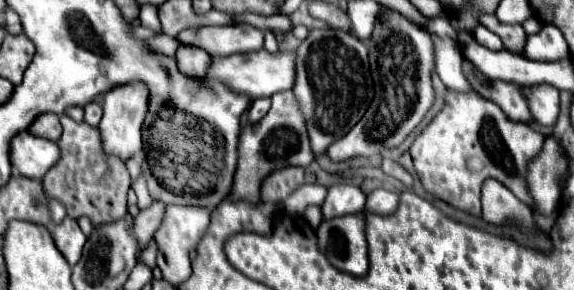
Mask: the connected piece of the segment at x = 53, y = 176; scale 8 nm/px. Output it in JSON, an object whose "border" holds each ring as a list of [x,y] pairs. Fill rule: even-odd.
{"border":[[[66,113],[60,115],[60,123],[64,133],[58,143],[64,155],[60,163],[56,163],[56,167],[52,167],[42,179],[46,193],[62,201],[72,219],[86,215],[94,225],[108,219],[120,219],[120,215],[126,211],[126,191],[130,189],[130,173],[126,163],[116,155],[106,155],[98,127],[76,123]]]}

